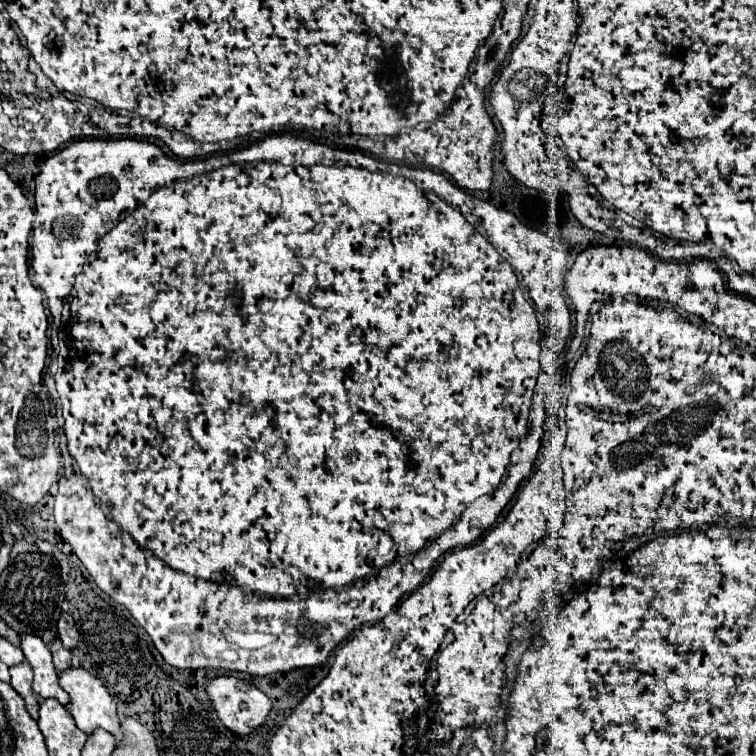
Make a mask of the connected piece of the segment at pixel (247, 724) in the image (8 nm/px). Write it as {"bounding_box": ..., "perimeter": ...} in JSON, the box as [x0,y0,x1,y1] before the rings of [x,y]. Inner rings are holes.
{"bounding_box":[206,676,270,734],"perimeter":[[[216,676],[214,680],[210,680],[206,684],[206,694],[212,702],[212,708],[216,710],[220,722],[234,734],[250,734],[254,728],[258,728],[268,712],[270,712],[270,698],[260,692],[254,684],[250,682],[244,682],[244,680],[236,680],[234,676]]]}

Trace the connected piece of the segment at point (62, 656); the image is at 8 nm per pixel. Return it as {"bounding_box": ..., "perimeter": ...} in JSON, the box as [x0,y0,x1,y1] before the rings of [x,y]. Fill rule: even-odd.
{"bounding_box":[50,640,72,672],"perimeter":[[[54,640],[52,644],[50,644],[50,652],[52,652],[52,658],[54,658],[54,666],[56,666],[56,670],[58,672],[64,672],[64,670],[68,670],[70,666],[72,666],[72,662],[70,662],[70,652],[62,646],[62,642],[58,642],[58,640]]]}

